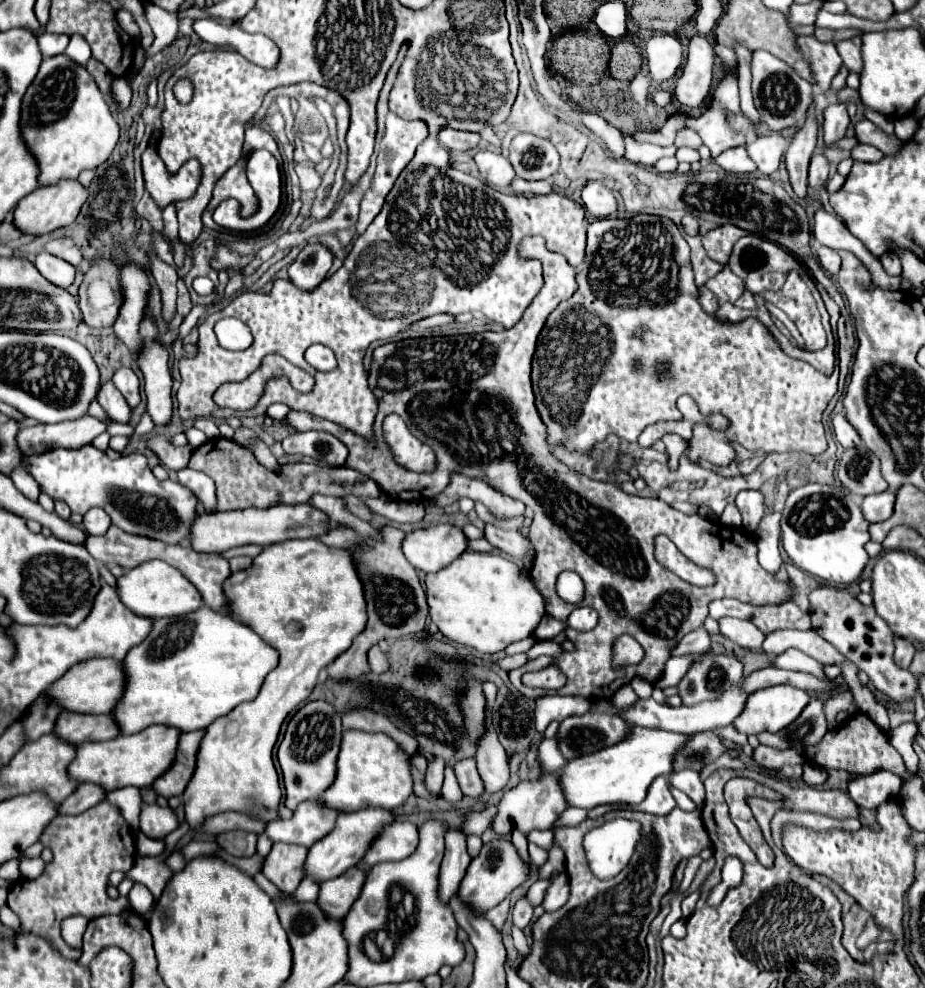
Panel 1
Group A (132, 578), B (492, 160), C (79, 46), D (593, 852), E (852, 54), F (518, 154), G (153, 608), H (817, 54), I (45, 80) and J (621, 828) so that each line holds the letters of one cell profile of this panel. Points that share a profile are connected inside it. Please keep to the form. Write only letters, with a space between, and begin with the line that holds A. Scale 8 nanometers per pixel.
A G
B
C
D J
E
F
H
I

